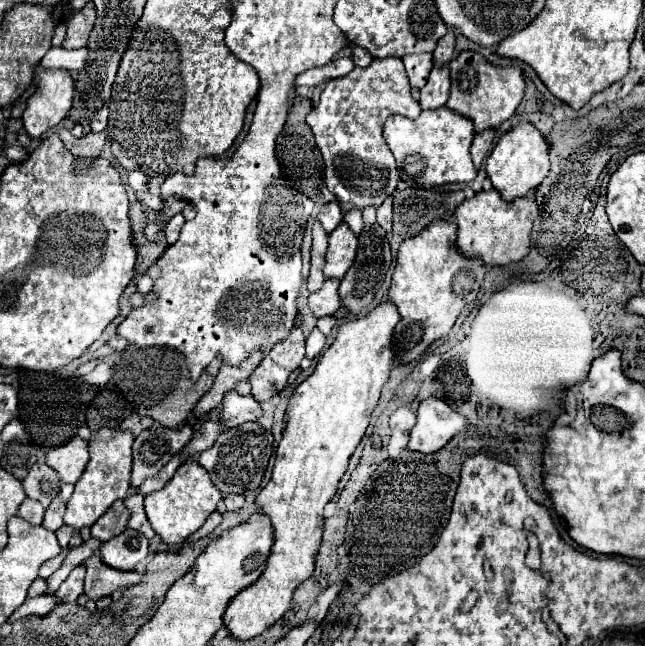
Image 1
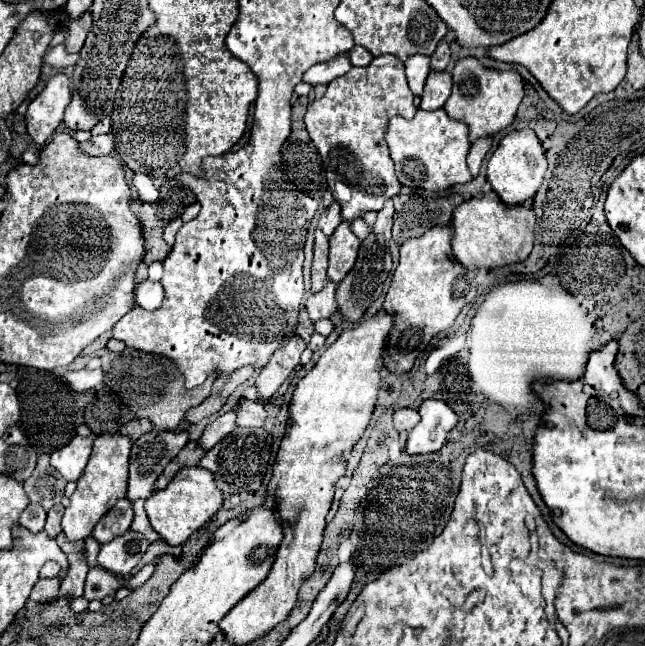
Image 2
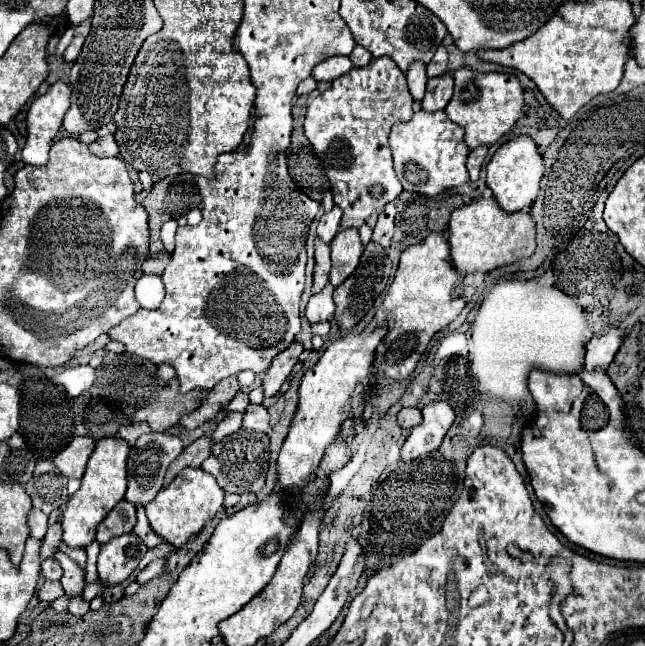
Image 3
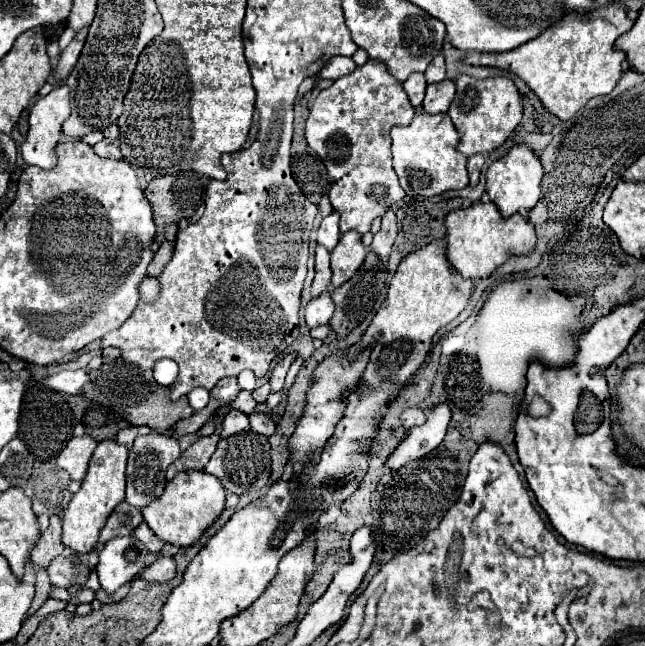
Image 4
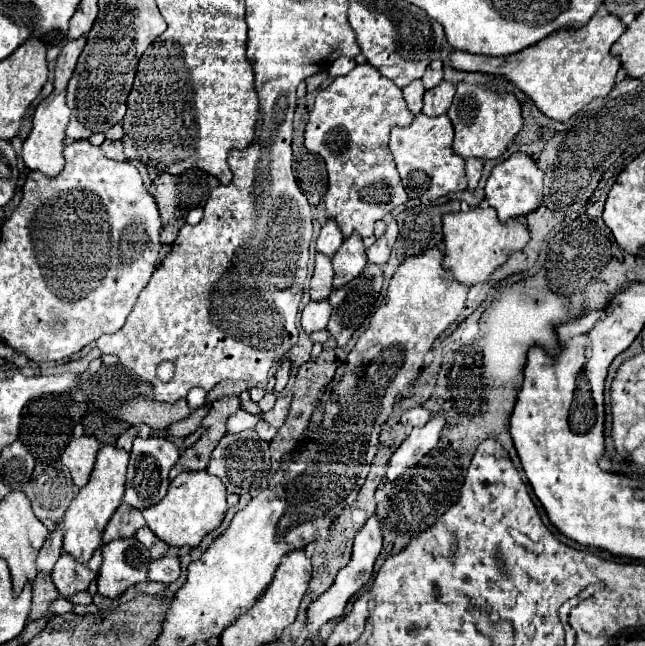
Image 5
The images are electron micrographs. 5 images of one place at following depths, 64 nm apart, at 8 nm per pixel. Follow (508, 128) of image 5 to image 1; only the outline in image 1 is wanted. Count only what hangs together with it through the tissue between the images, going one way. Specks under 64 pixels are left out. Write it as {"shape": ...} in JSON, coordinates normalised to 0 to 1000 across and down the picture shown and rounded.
{"shape":[[[716,80],[695,99],[695,105],[701,118],[701,142],[691,158],[691,167],[716,176],[719,183],[729,183],[735,189],[738,207],[757,198],[772,198],[778,189],[797,180],[812,149],[812,118],[803,102],[772,105],[753,96],[738,80]]]}

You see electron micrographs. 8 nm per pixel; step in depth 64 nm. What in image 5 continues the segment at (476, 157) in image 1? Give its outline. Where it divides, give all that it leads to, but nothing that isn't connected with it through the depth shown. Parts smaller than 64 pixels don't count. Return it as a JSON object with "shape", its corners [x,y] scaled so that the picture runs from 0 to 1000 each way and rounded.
{"shape":[[[726,245],[722,248],[722,276],[726,276],[726,294],[735,297],[738,288],[741,288],[741,279],[747,272],[747,248],[738,248],[738,245]]]}

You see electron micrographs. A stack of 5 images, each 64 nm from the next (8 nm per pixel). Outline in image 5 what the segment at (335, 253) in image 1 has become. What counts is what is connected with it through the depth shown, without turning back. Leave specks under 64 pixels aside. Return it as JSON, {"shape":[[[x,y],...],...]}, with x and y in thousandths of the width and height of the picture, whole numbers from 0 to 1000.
{"shape":[[[549,359],[546,365],[533,368],[527,390],[515,399],[518,409],[518,443],[527,446],[540,440],[546,430],[558,427],[567,415],[567,384],[561,378],[561,365]]]}

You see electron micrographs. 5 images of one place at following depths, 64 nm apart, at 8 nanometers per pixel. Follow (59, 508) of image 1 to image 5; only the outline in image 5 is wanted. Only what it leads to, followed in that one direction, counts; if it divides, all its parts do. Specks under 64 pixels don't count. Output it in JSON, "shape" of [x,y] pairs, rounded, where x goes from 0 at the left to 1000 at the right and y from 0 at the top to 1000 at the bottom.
{"shape":[[[90,814],[84,824],[78,824],[68,848],[62,851],[62,861],[56,867],[59,882],[68,889],[81,889],[81,879],[84,879],[87,867],[93,864],[93,858],[96,858],[96,820]]]}

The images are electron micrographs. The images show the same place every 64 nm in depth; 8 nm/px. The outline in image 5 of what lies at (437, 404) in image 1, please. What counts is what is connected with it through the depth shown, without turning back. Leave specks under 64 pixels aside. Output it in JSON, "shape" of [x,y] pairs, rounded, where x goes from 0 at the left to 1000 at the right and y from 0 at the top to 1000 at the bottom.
{"shape":[[[676,641],[660,659],[639,663],[636,675],[623,684],[623,690],[608,703],[602,718],[598,740],[611,746],[617,737],[623,737],[633,724],[645,721],[676,687],[682,678],[682,669],[688,663],[688,644]]]}

